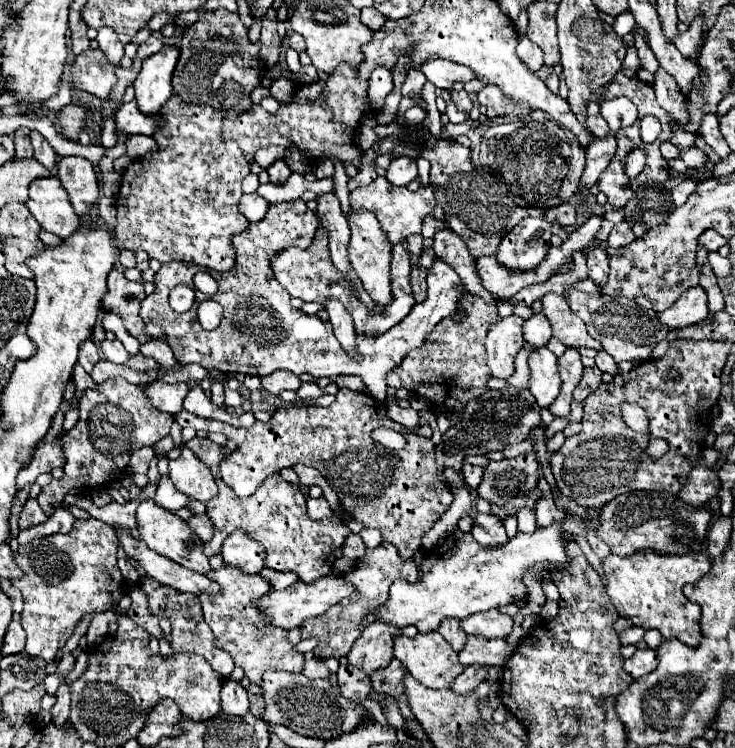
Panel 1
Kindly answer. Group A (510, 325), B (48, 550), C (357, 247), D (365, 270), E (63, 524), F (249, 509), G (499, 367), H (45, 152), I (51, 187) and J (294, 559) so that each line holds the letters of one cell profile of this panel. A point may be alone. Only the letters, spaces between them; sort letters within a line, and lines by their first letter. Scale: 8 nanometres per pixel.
A G
B
C D
E
F J
H
I

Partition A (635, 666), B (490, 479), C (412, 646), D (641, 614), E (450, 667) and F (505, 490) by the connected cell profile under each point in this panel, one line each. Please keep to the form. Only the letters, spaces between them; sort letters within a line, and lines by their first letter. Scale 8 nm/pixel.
A
B F
C E
D

